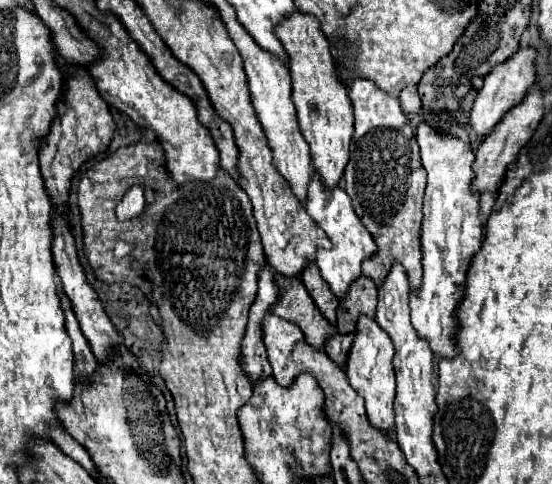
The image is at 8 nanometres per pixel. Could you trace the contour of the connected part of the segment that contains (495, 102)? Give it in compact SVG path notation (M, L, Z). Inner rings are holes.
M520 46L518 54L512 54L510 58L506 58L502 64L498 64L486 78L484 78L484 86L478 92L476 100L474 100L474 108L472 108L472 118L470 124L474 128L476 134L486 136L498 122L500 118L512 108L516 106L526 90L534 84L536 80L536 70L534 70L534 62L536 62L536 50L530 46Z

